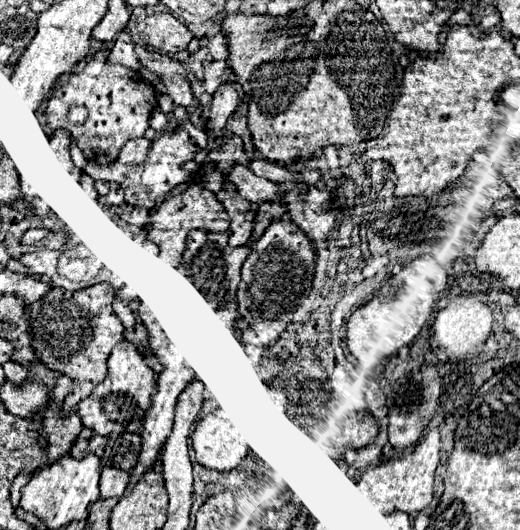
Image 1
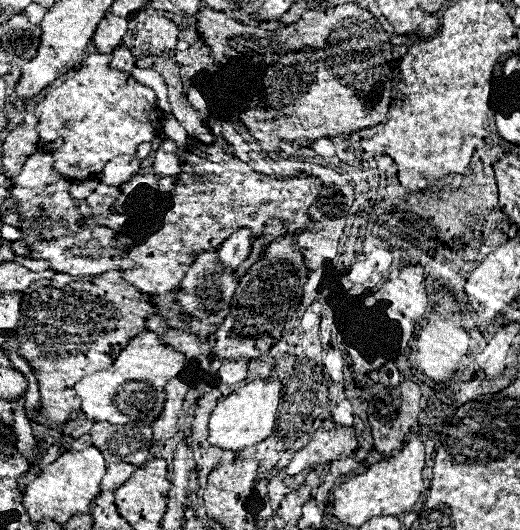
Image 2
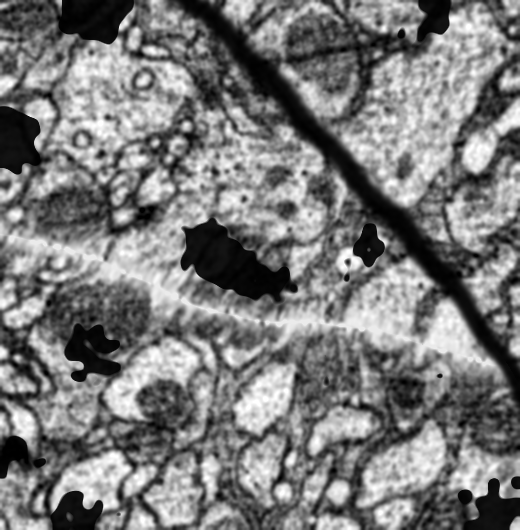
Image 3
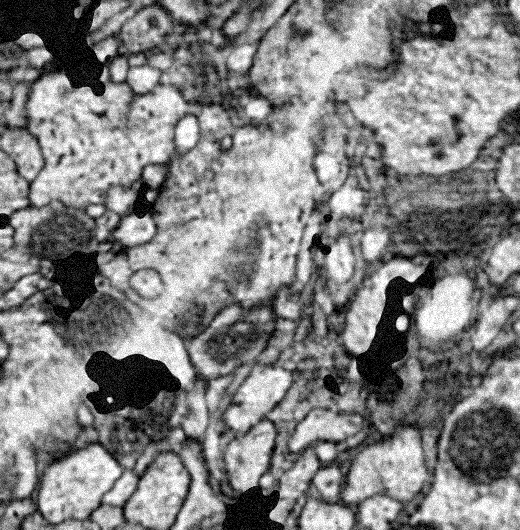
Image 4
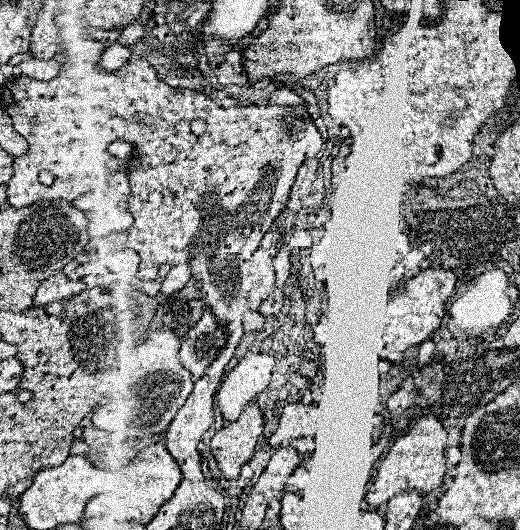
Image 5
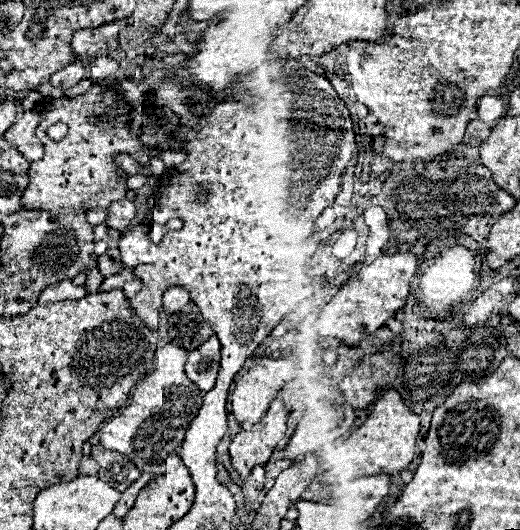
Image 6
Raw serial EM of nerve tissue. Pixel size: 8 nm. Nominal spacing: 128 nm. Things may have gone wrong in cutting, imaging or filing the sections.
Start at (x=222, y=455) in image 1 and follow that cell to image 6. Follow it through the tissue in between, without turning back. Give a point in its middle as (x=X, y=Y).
(x=252, y=398)

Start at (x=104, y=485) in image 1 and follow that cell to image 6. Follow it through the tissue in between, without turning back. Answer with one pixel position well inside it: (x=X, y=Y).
(x=112, y=527)

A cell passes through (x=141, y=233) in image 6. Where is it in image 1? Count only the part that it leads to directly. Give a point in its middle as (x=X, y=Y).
(x=143, y=186)

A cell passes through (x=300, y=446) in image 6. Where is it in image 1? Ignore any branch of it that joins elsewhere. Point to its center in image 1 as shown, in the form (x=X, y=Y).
(x=353, y=430)

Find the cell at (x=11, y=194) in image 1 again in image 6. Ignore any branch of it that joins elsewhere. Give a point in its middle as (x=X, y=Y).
(x=22, y=135)

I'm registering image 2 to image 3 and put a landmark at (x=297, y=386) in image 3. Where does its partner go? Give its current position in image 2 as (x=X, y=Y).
(x=281, y=399)

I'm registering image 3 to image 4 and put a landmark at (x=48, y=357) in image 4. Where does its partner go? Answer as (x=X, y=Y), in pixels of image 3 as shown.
(x=65, y=370)

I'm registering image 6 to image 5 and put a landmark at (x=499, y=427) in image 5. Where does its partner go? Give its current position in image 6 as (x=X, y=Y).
(x=468, y=414)

